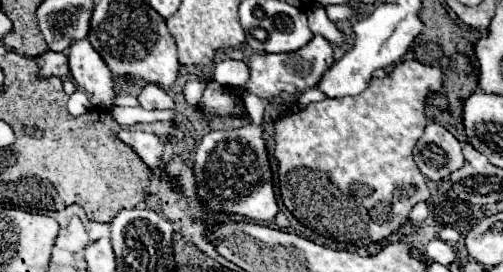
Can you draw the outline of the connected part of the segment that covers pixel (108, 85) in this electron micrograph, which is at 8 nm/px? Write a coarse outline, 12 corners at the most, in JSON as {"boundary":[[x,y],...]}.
{"boundary":[[72,42],[74,82],[96,108],[114,100],[112,72],[90,42]]}

